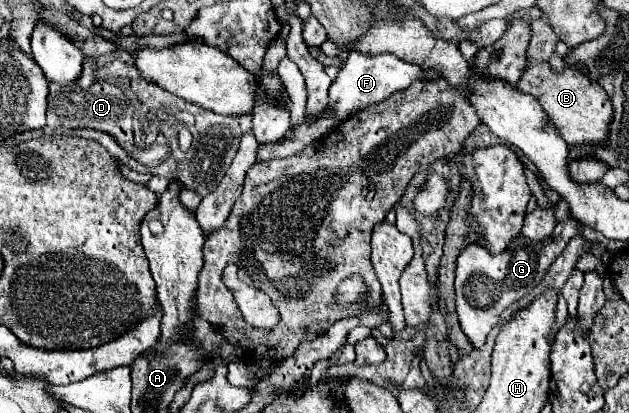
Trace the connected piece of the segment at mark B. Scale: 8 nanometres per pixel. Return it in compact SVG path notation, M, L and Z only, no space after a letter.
M529 62L525 74L517 82L517 90L539 100L543 112L549 118L549 124L553 124L553 128L569 146L583 142L597 144L597 140L605 138L605 128L609 128L609 120L613 116L609 96L587 76L573 72L571 68L565 68L563 74L553 74L547 62Z

